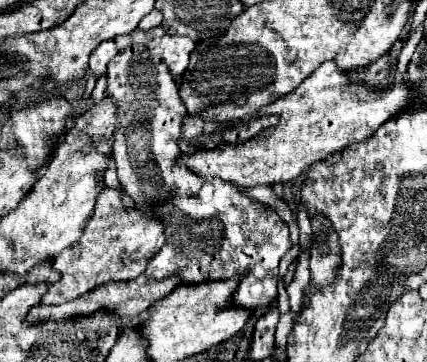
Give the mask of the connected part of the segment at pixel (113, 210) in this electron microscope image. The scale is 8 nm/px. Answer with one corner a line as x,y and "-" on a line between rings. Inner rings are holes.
103,189
97,197
93,215
85,223
81,239
71,245
69,259
63,261
57,257
53,261
53,267
61,273
61,279
49,285
49,291
43,295
41,305
59,305
81,297
97,285
105,285
109,281
131,281
139,277
145,271
147,259
151,259
163,243
165,233
161,233
161,225
157,225
153,219
141,217
133,209
129,195
119,197
117,189

